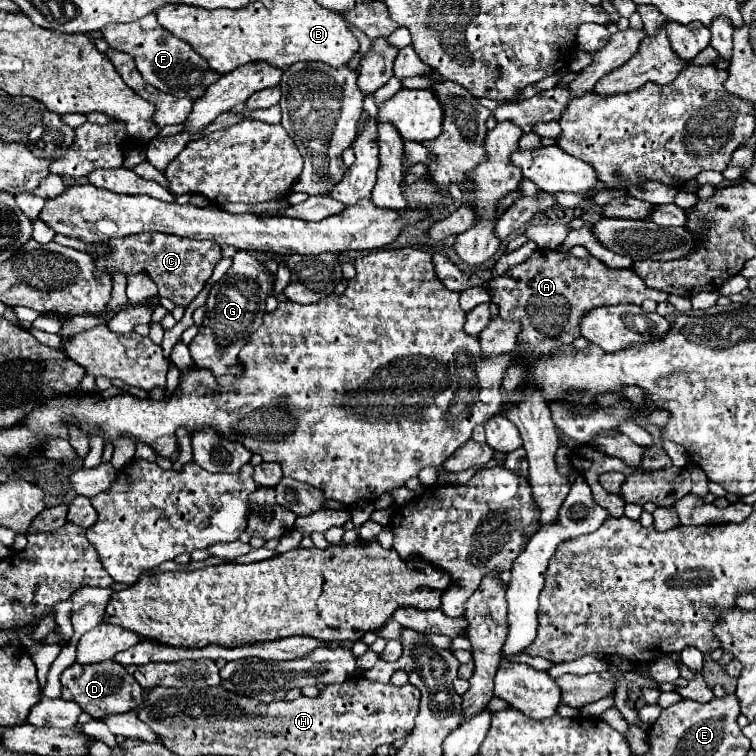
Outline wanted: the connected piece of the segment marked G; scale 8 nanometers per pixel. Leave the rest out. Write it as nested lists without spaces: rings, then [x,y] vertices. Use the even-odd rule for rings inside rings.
[[[236,252],[232,260],[234,262],[230,270],[210,290],[210,296],[206,302],[208,314],[200,326],[198,336],[188,346],[194,366],[208,368],[210,372],[214,372],[214,376],[242,374],[238,354],[242,350],[242,344],[246,344],[246,340],[250,338],[250,334],[260,328],[262,316],[266,312],[264,300],[272,294],[272,288],[274,288],[274,276],[252,254]]]

